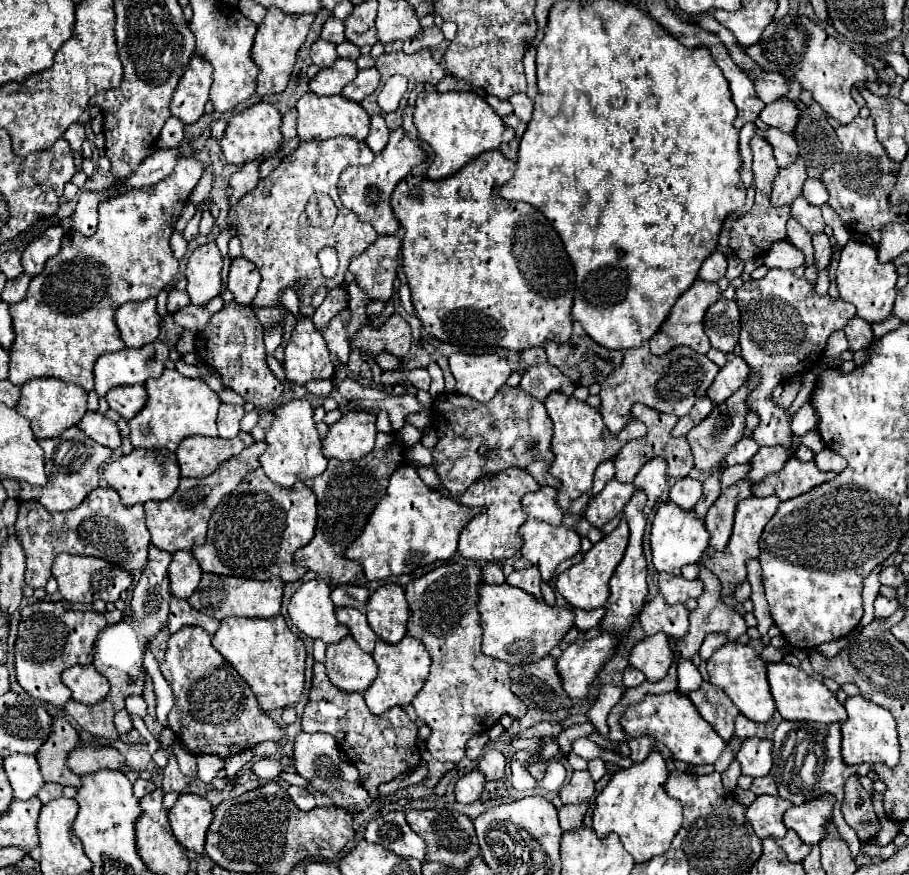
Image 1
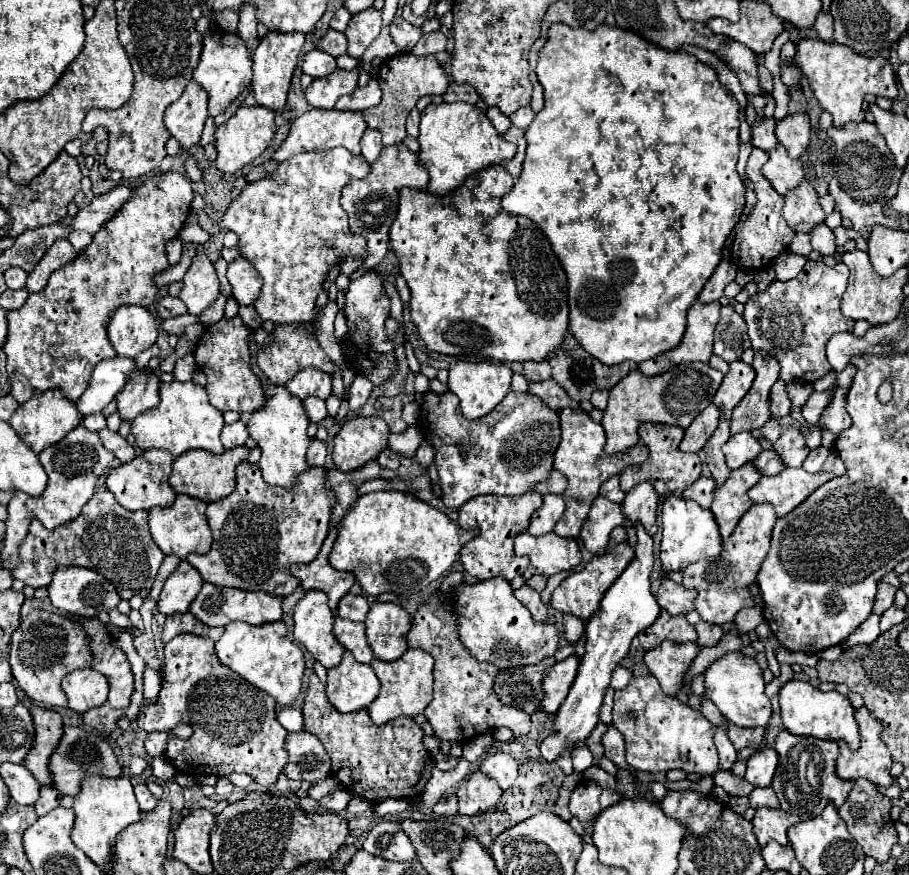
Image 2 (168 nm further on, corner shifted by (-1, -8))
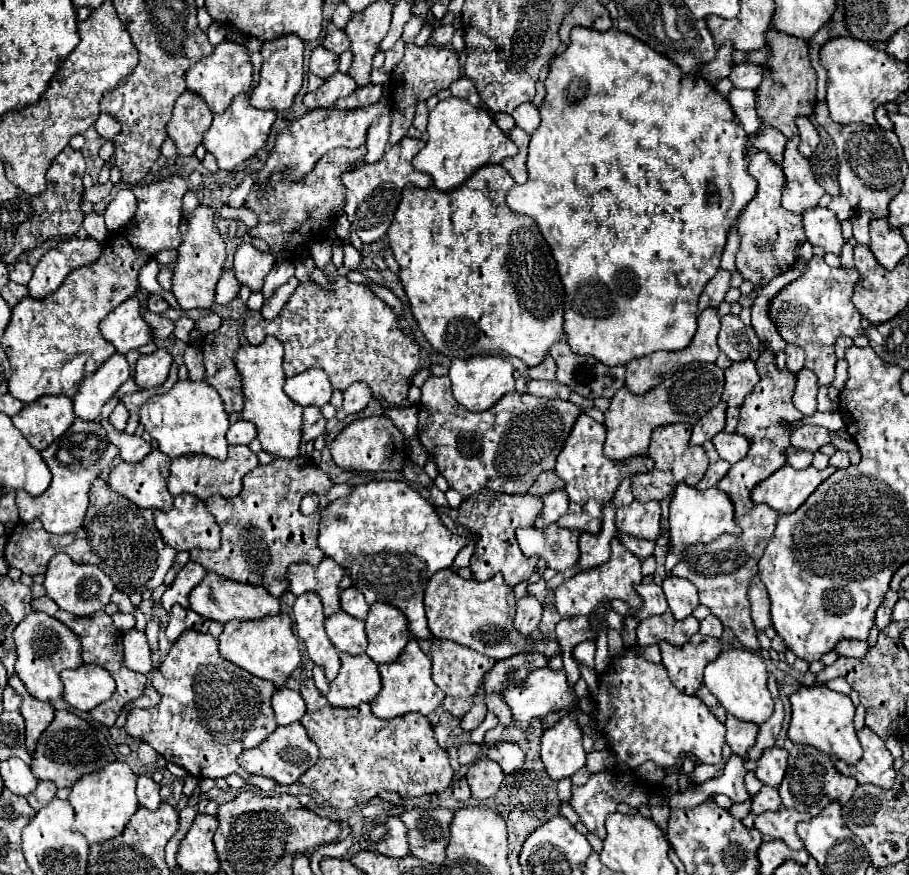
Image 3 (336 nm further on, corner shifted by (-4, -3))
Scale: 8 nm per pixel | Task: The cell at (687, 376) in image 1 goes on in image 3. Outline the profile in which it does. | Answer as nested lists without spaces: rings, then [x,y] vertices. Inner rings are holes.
[[[702,364],[700,368],[684,368],[672,376],[670,382],[646,392],[644,396],[632,396],[626,386],[622,386],[608,408],[606,416],[606,444],[604,456],[610,460],[626,460],[634,456],[644,456],[650,446],[650,436],[656,426],[688,422],[696,424],[710,408],[720,402],[724,386],[724,372],[714,364]]]

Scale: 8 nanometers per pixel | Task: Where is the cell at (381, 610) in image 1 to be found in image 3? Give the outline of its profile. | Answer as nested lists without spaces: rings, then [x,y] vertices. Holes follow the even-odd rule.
[[[376,602],[370,606],[366,618],[366,634],[368,634],[366,654],[376,664],[394,662],[410,640],[406,616],[400,614],[398,608],[384,602]]]

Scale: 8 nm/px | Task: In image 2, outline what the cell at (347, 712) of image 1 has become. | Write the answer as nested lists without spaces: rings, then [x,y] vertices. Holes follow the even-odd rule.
[[[315,673],[309,677],[303,717],[305,731],[317,735],[331,757],[331,775],[339,783],[349,787],[349,791],[355,791],[359,797],[371,803],[381,803],[389,797],[407,799],[421,795],[425,783],[431,777],[435,761],[425,751],[421,743],[423,731],[415,725],[411,717],[397,717],[397,721],[389,721],[389,725],[373,727],[373,721],[369,719],[365,709],[353,713],[339,713],[329,703],[325,687]]]

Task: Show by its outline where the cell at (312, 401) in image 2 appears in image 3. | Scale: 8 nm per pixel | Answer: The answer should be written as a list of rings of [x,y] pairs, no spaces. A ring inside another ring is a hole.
[[[316,406],[304,408],[304,426],[302,426],[302,442],[314,442],[326,430],[326,422]]]

